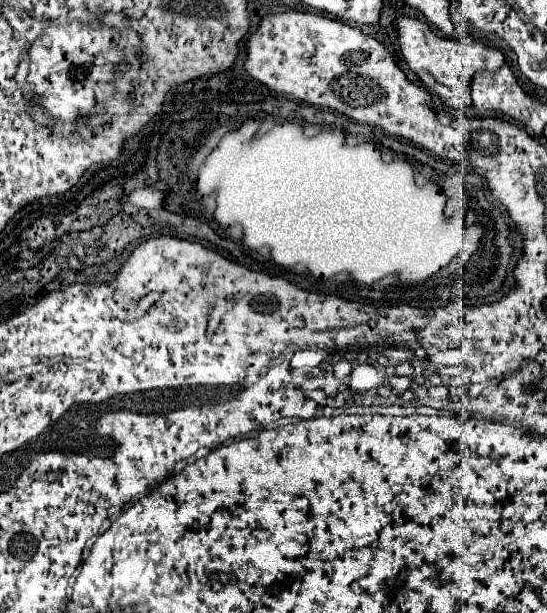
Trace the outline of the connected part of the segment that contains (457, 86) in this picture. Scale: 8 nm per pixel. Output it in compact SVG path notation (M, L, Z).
M398 16L396 18L396 34L402 48L402 54L410 66L418 74L424 86L432 88L448 106L452 108L470 108L470 80L478 70L496 70L504 64L504 56L498 48L484 44L476 38L444 38L434 34L432 28L424 20L412 16Z

